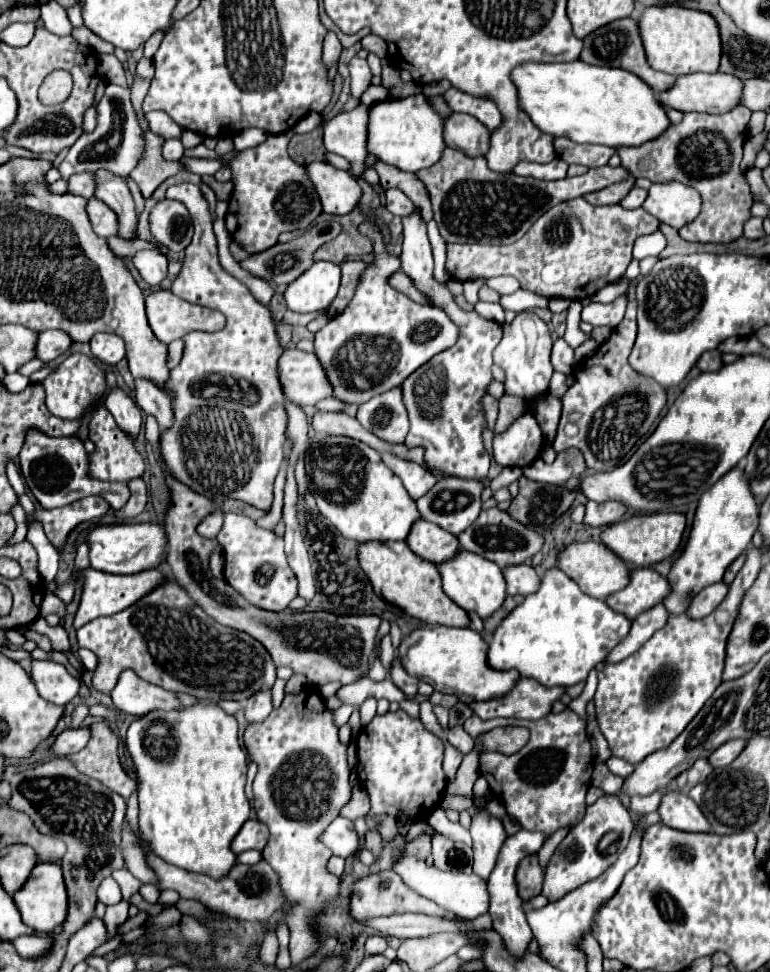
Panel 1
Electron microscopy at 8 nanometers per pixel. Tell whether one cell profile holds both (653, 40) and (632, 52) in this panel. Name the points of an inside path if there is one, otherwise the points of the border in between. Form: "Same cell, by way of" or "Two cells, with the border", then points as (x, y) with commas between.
Two cells, with the border (636, 17), (641, 43), (643, 44), (649, 67), (677, 77)

